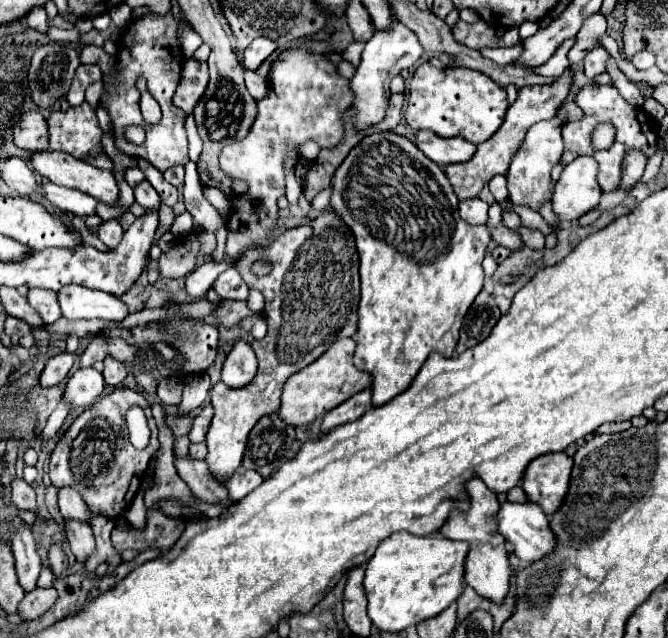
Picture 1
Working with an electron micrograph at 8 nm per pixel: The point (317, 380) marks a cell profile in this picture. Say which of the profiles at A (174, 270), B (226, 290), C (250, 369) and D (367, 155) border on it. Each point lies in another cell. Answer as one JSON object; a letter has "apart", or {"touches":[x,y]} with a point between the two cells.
{"A":"apart","B":"apart","C":"apart","D":{"touches":[357,367]}}

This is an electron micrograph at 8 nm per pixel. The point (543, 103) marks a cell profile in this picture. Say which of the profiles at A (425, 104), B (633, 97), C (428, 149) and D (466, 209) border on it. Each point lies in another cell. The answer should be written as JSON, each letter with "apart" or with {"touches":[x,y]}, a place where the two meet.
{"A":{"touches":[497,129]},"B":"apart","C":{"touches":[463,161]},"D":{"touches":[468,198]}}

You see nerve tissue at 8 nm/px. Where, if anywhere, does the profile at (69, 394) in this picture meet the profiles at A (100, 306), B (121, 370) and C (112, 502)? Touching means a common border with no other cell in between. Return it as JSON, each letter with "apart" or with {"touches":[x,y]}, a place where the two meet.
{"A":"apart","B":{"touches":[104,380]},"C":{"touches":[89,405]}}

